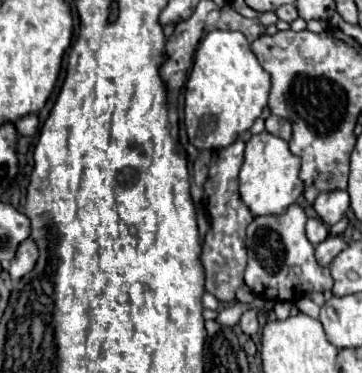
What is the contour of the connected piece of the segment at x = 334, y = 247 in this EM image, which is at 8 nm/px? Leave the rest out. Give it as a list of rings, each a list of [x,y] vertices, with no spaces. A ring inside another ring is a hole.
[[[328,237],[328,239],[324,239],[318,247],[316,247],[316,261],[318,261],[318,265],[320,267],[328,267],[332,261],[334,261],[334,257],[340,253],[340,251],[344,251],[346,249],[346,241],[342,239],[342,237]]]

